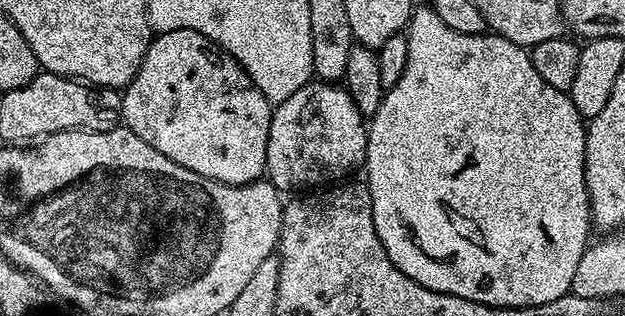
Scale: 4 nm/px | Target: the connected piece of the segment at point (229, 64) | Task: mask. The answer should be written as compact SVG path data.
M182 29L152 36L137 75L122 94L122 124L141 135L149 147L161 151L165 159L173 159L173 163L181 163L181 167L189 167L189 171L197 171L197 175L226 185L244 185L264 176L273 106L257 91L253 79L249 79L237 59L220 45L205 39L205 35Z

